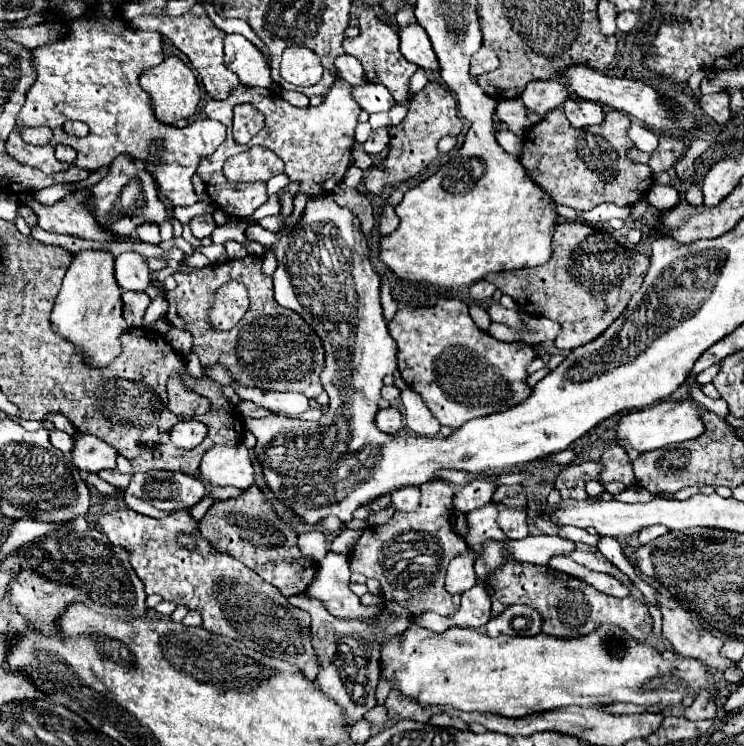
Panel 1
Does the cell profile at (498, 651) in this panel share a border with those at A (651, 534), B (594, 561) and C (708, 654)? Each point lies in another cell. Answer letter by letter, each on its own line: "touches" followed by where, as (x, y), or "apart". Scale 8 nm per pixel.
A: apart
B: apart
C: touches (697, 659)

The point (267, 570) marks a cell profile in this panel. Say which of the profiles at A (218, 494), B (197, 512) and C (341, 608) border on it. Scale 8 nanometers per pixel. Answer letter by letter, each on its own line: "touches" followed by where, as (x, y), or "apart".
A: touches (230, 497)
B: touches (206, 511)
C: touches (313, 578)

